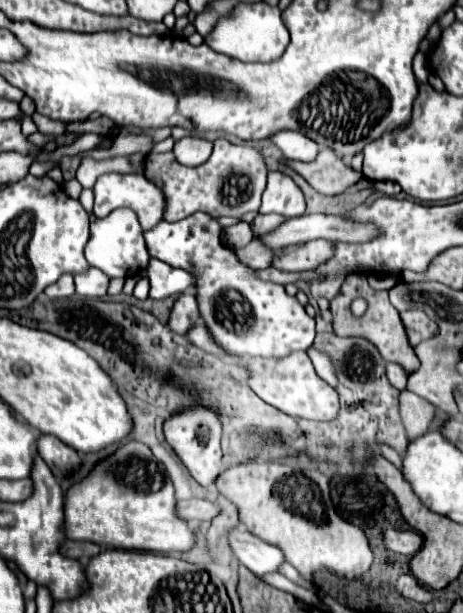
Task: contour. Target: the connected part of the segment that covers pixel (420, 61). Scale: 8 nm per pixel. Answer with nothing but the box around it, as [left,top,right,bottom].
[414,52,430,82]

